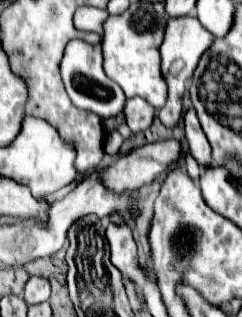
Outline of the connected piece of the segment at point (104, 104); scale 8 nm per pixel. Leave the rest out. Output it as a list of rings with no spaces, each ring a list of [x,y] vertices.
[[[73,39],[69,41],[69,45],[65,47],[65,55],[61,61],[61,77],[67,89],[67,95],[71,97],[73,105],[85,111],[93,111],[97,113],[101,119],[111,119],[117,113],[123,111],[125,105],[125,93],[121,91],[121,87],[111,81],[105,71],[103,71],[103,55],[101,55],[101,47],[99,45],[89,45],[81,39]]]

